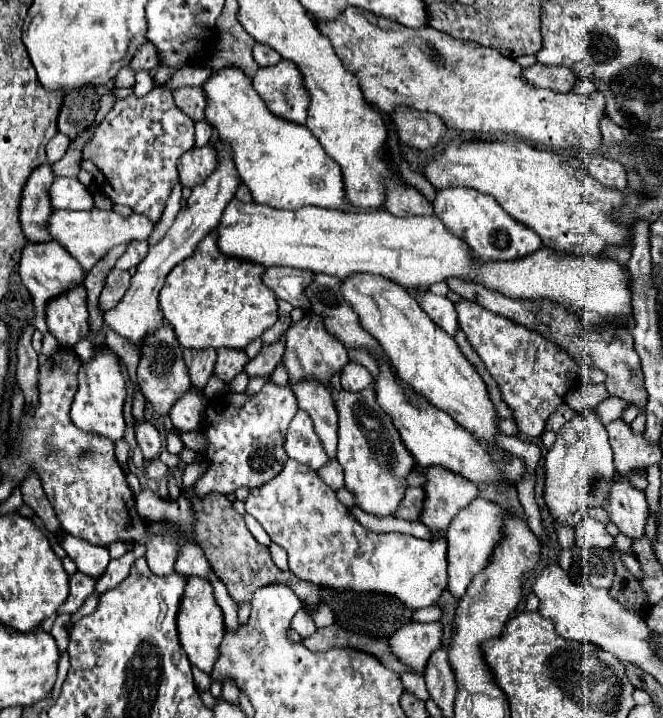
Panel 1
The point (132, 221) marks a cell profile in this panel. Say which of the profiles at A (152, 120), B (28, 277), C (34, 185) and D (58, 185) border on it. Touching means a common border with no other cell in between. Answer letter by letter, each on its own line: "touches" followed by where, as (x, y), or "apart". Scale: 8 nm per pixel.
A: touches (146, 217)
B: touches (71, 254)
C: touches (47, 224)
D: touches (74, 209)

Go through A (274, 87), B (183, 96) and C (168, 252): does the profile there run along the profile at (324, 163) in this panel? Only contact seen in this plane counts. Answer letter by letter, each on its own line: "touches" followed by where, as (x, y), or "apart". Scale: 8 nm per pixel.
A: touches (269, 109)
B: touches (206, 103)
C: touches (232, 156)

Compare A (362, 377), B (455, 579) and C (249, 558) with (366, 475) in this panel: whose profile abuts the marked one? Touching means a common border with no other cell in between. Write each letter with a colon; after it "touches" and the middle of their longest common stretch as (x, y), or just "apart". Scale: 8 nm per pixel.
A: touches (352, 391)
B: apart
C: apart

